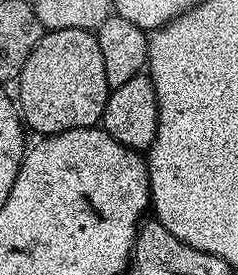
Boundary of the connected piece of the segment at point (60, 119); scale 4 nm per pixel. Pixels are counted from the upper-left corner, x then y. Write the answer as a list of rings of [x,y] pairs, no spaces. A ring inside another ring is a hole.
[[[53,29],[45,32],[30,59],[26,59],[26,67],[22,67],[19,85],[18,112],[23,124],[31,132],[33,129],[36,135],[99,126],[110,90],[95,32],[86,29]]]

